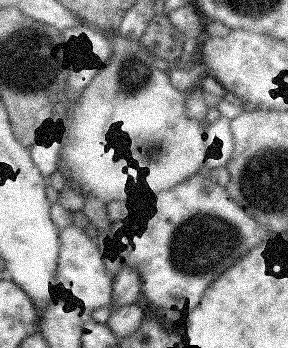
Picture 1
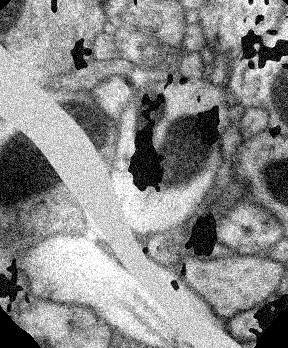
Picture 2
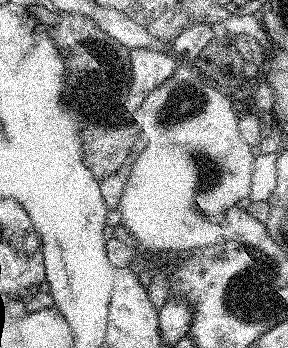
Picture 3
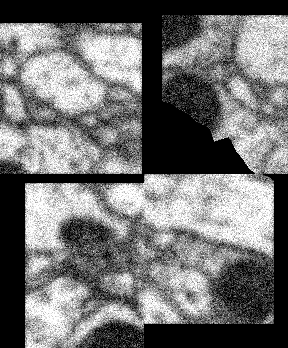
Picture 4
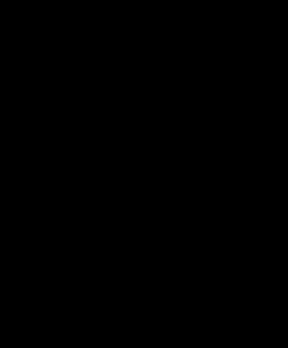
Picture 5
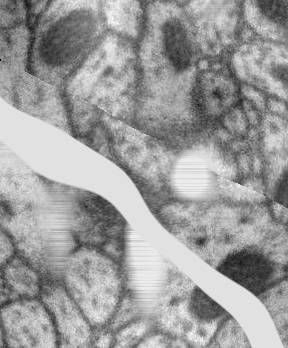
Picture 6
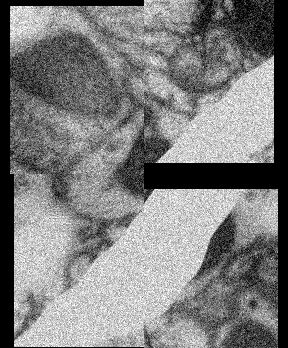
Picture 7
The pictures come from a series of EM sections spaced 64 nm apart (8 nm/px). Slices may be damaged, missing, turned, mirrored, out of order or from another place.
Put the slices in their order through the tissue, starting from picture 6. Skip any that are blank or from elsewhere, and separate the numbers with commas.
6, 4, 1, 3, 2, 7

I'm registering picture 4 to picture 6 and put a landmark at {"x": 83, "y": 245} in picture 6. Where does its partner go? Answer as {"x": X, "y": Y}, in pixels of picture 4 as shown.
{"x": 109, "y": 101}

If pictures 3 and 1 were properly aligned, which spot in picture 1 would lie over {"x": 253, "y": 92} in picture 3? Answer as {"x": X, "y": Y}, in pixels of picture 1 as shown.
{"x": 196, "y": 63}

